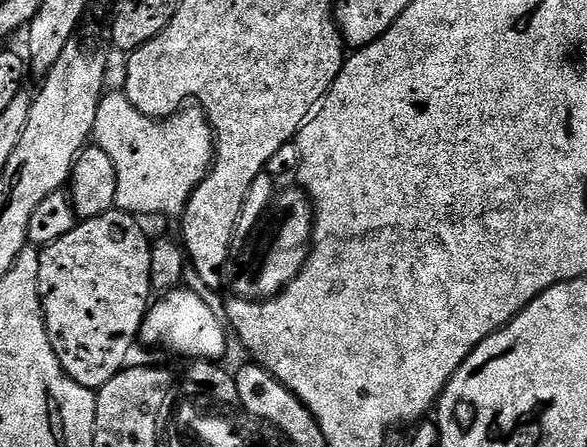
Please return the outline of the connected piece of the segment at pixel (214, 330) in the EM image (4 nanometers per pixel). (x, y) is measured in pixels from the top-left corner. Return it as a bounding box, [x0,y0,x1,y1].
[138,286,229,363]

